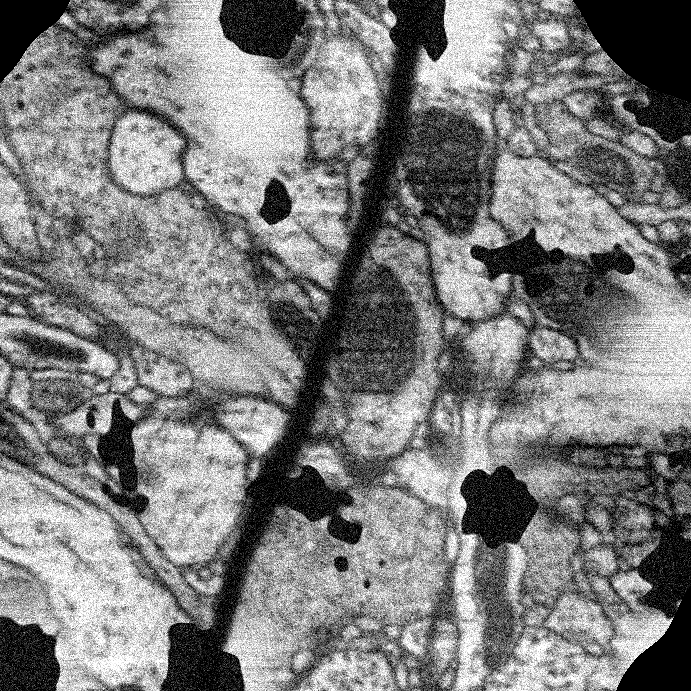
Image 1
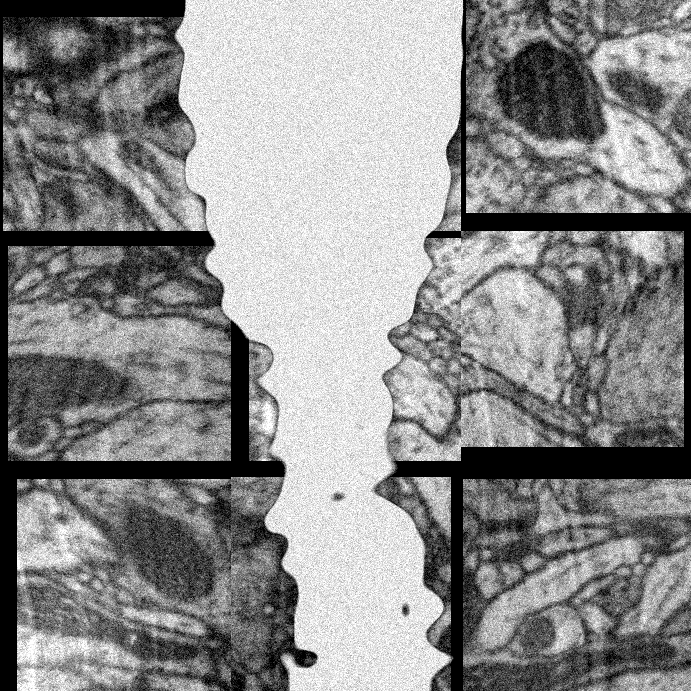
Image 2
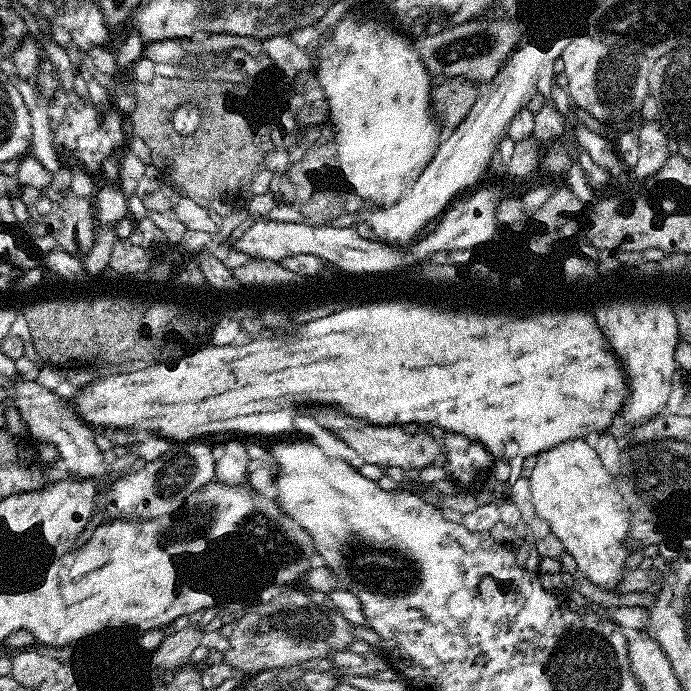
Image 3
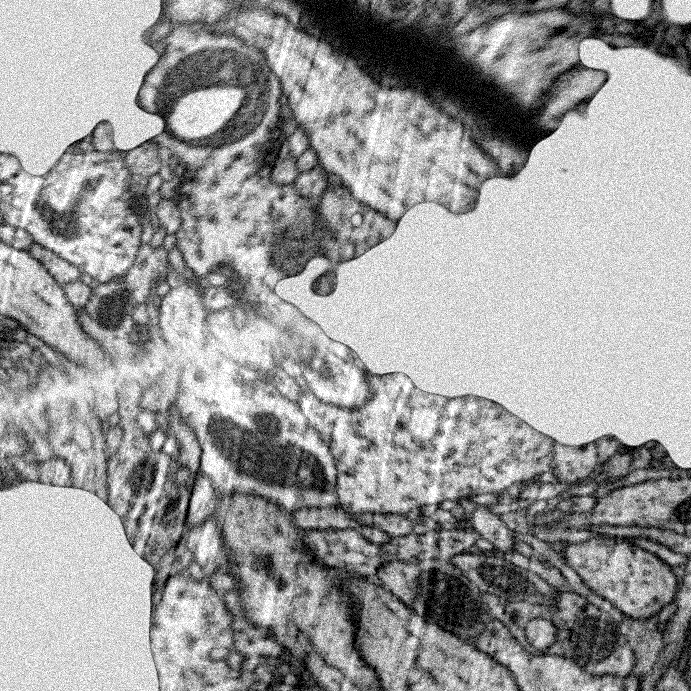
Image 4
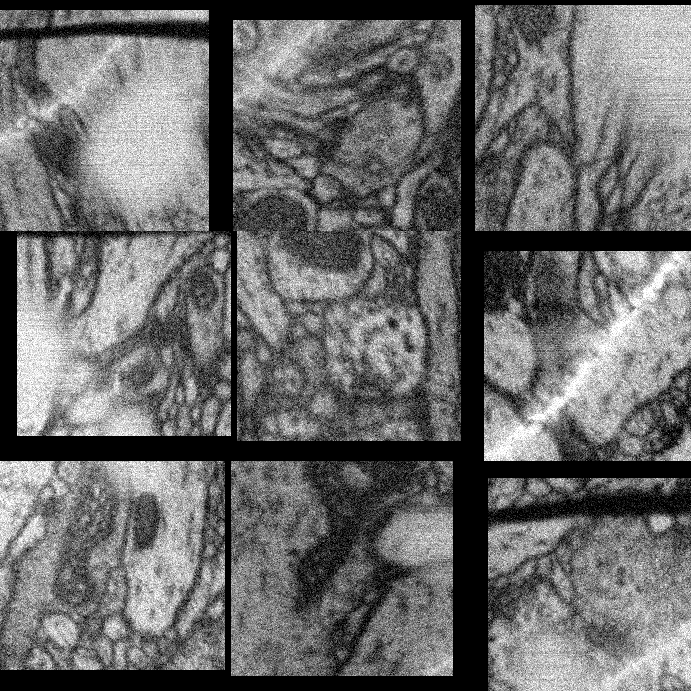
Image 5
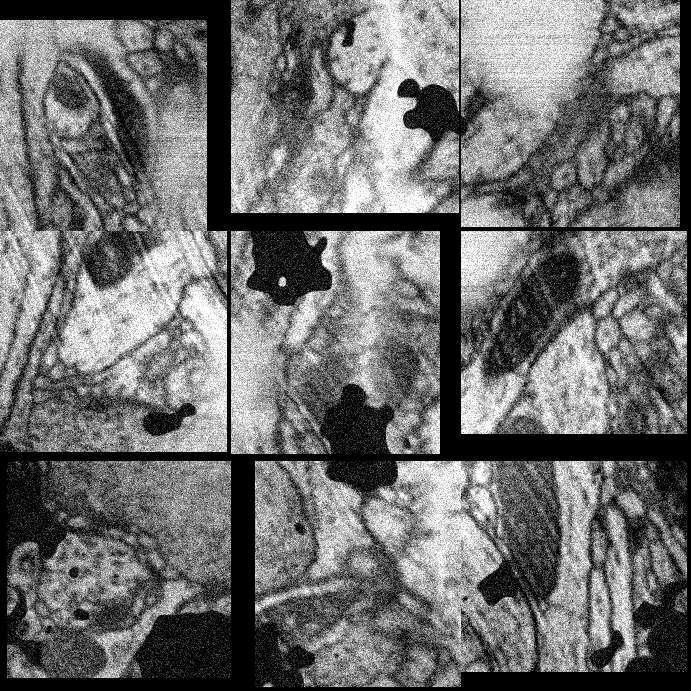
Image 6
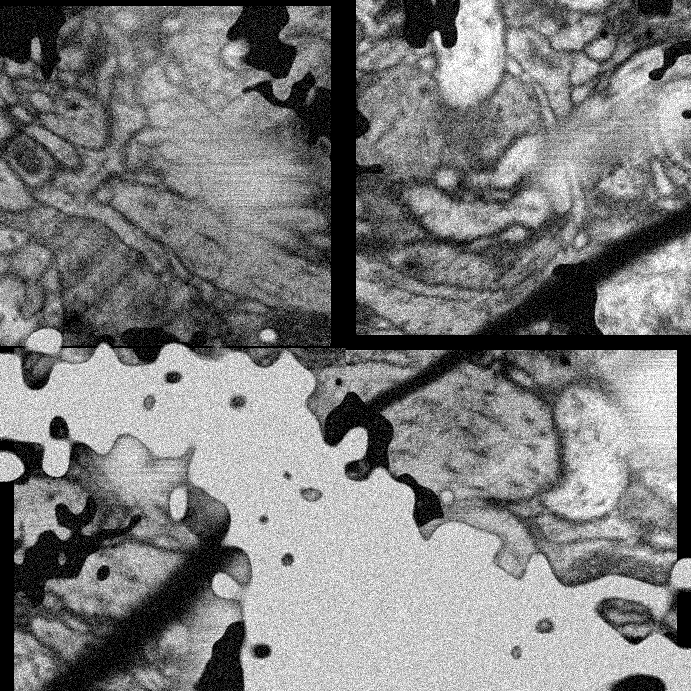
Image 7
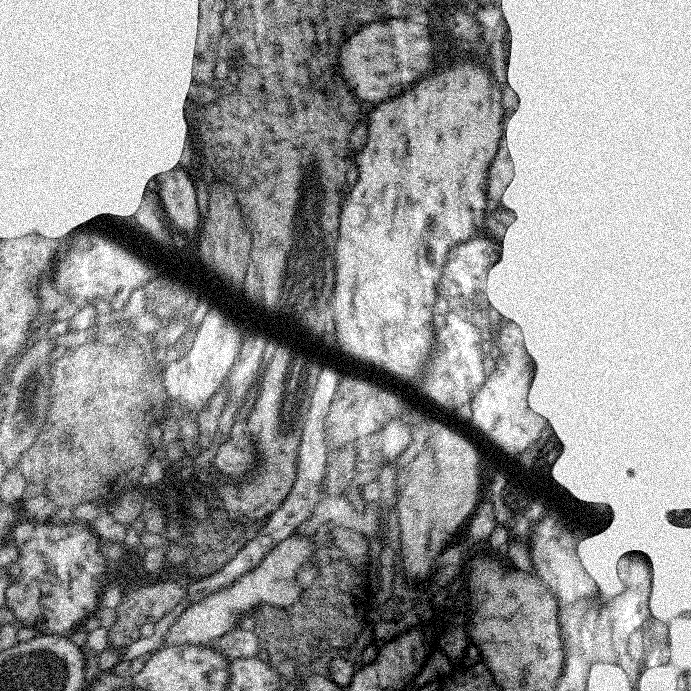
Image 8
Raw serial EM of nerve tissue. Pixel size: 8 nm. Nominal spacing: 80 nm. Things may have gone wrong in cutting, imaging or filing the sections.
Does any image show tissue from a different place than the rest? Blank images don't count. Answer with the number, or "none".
4

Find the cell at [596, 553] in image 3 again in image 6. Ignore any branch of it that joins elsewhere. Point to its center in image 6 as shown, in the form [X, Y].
[502, 138]

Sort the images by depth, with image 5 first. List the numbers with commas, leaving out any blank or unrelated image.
5, 7, 3, 8, 2, 1, 6

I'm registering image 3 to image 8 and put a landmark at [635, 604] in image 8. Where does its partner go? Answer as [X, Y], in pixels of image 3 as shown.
[50, 634]

